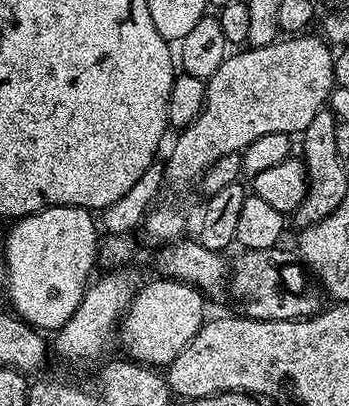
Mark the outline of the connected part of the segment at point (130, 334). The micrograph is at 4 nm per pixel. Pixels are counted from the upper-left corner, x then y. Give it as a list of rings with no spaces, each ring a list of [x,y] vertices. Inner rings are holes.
[[[157,277],[135,292],[134,299],[120,320],[120,347],[133,362],[165,369],[196,337],[204,322],[204,295],[193,283]]]

